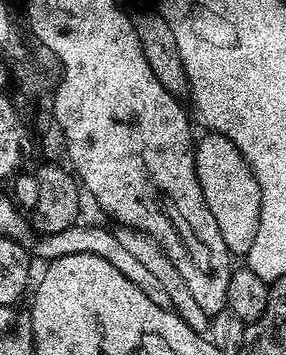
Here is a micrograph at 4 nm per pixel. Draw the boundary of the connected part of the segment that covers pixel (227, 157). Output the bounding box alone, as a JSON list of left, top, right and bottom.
[193,132,261,255]

